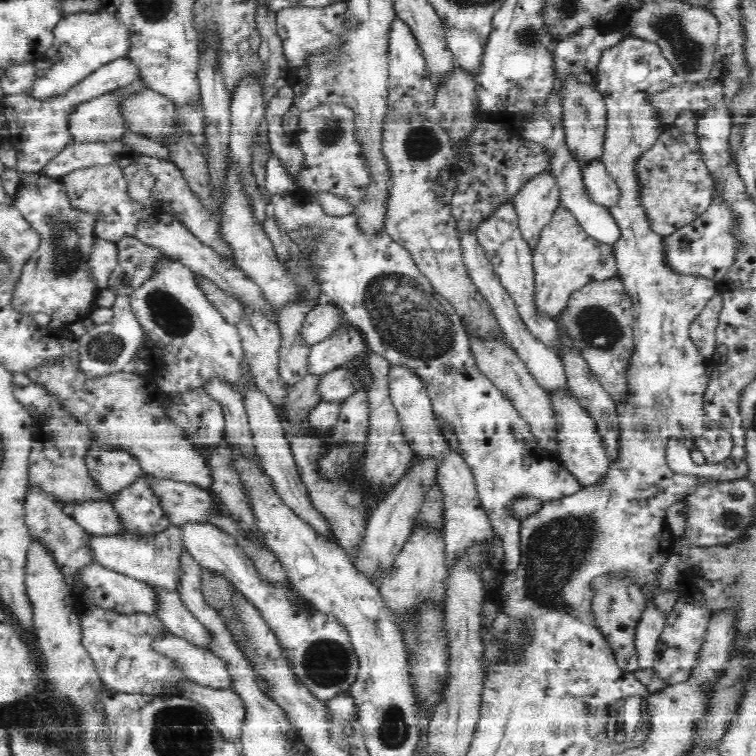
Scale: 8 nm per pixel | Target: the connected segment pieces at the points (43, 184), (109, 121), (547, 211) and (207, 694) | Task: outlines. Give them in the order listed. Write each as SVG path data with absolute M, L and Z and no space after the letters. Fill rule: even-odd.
M42 172L19 177L13 205L39 234L41 243L20 270L19 285L13 298L14 308L23 313L45 312L59 324L89 318L94 281L86 273L84 262L88 260L90 246L96 235L94 215L70 207L68 193L59 180L45 176ZM50 214L53 219L48 219Z
M104 93L99 97L78 102L66 114L66 127L71 138L78 141L116 141L125 124L116 107L116 97Z
M545 172L529 180L512 203L518 213L521 235L533 252L544 227L550 224L554 211L561 203L558 185L551 174Z
M186 677L183 680L185 684L180 694L206 708L221 735L226 740L236 743L239 740L245 716L242 699L232 689L212 688L190 681Z

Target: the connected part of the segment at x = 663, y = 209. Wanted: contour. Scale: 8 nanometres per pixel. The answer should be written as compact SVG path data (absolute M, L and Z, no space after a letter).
M660 123L661 132L654 142L654 146L649 151L642 154L639 160L641 179L642 204L645 205L649 213L653 229L658 234L671 235L679 228L692 224L706 209L716 201L714 194L714 183L707 172L706 166L698 159L700 148L700 137L697 131L683 132L674 123Z

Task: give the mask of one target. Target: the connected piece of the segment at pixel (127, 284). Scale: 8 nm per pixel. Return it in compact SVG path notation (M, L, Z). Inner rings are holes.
M132 237L116 240L118 260L108 276L107 289L115 295L130 295L152 272L152 264L164 254Z

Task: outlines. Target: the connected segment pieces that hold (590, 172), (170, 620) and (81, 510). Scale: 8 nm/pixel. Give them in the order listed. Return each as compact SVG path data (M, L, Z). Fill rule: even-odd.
M581 163L584 167L584 182L590 198L598 204L613 207L621 199L619 184L610 177L603 163Z
M157 584L150 585L156 595L156 608L152 615L164 625L168 631L193 642L205 646L208 633L196 617L184 606L176 590L170 590Z
M80 501L74 503L74 520L90 534L118 534L124 532L109 501Z

